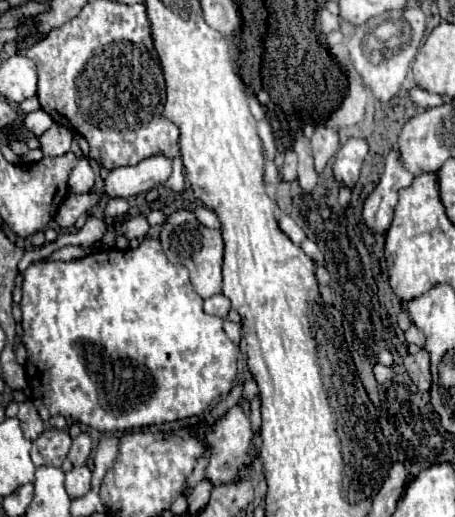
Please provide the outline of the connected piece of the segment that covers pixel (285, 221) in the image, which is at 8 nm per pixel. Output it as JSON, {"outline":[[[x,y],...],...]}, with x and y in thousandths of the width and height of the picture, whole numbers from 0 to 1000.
{"outline":[[[615,416],[611,420],[611,431],[615,431],[615,443],[646,466],[646,470],[664,470],[668,462],[673,462],[673,451],[668,451],[668,443],[664,439],[655,439],[633,416]]]}

